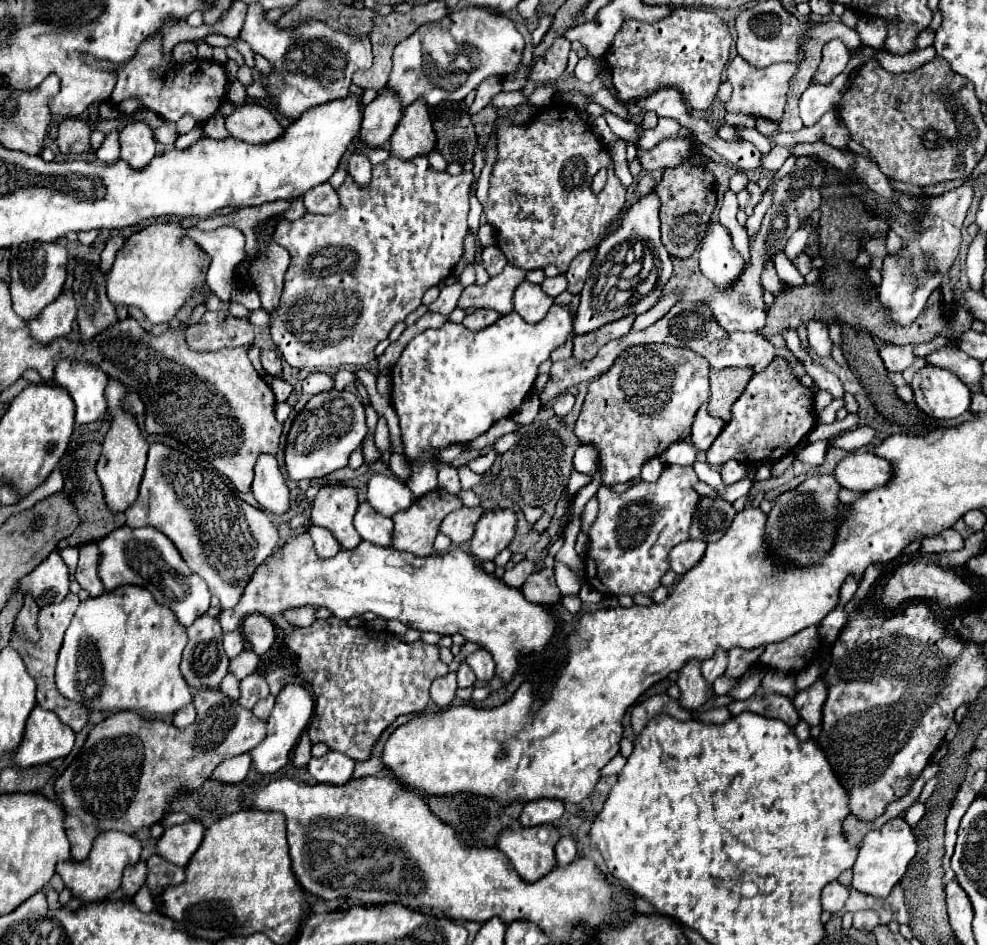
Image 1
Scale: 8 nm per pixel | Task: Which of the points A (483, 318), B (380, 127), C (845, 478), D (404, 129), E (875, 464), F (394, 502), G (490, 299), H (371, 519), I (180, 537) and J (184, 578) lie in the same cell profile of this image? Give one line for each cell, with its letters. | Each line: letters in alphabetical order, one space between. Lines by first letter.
A
B
C E
D
F
G
H
I
J

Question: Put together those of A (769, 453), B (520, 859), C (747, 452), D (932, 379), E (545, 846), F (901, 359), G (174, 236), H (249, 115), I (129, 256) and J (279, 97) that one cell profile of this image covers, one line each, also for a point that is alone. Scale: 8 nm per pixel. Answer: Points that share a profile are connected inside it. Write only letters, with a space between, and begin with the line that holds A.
A C
B E
D
F
G I
H
J

